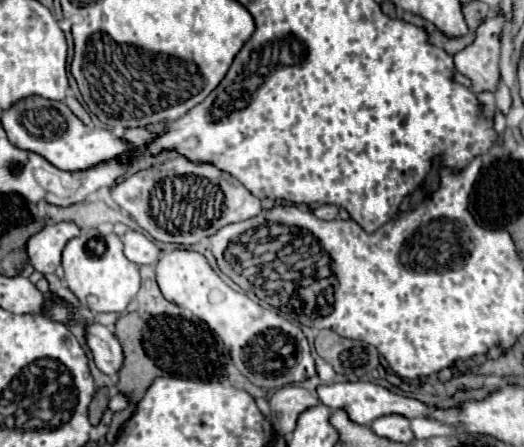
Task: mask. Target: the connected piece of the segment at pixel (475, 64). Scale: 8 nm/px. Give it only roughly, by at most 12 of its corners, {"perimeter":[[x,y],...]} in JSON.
{"perimeter":[[504,16],[454,56],[474,92],[496,90]]}

